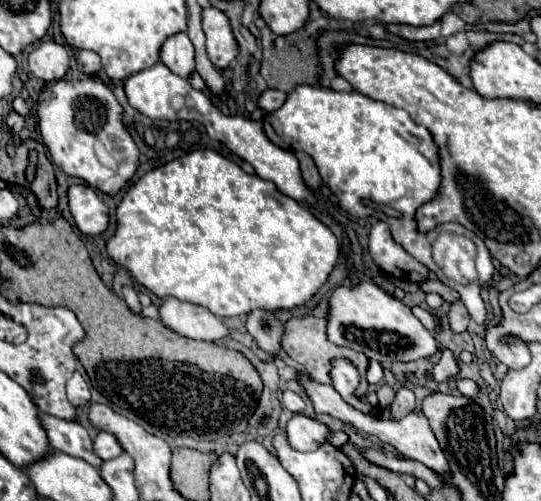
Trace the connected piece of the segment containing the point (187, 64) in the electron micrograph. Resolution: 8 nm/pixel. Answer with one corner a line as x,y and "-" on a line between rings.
175,34
167,38
161,48
161,62
181,78
189,78
195,72
195,48
187,34

